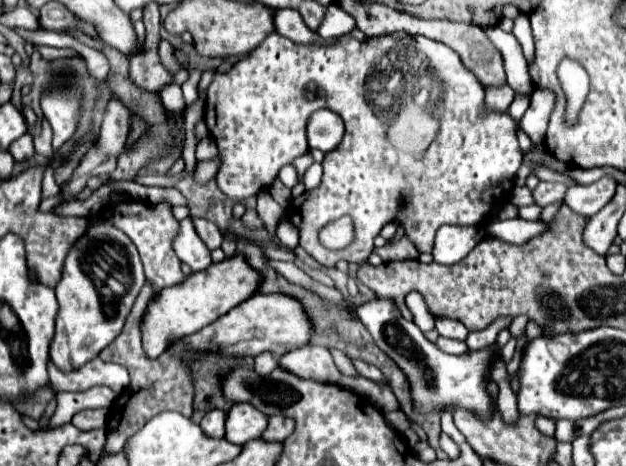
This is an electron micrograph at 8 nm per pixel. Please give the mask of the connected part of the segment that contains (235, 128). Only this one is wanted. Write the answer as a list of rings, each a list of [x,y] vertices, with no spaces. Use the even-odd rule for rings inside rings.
[[[271,33],[249,55],[241,57],[227,73],[217,71],[207,91],[205,123],[217,141],[219,157],[223,161],[217,173],[219,189],[242,203],[246,209],[256,207],[253,203],[255,193],[263,187],[271,187],[283,165],[289,165],[295,157],[309,150],[307,119],[321,107],[331,109],[345,121],[345,137],[337,149],[325,155],[321,185],[313,191],[305,191],[305,195],[299,199],[299,219],[295,219],[295,225],[301,233],[299,245],[325,267],[333,267],[339,259],[345,259],[347,263],[365,263],[369,251],[373,251],[373,239],[387,223],[395,221],[399,221],[403,235],[415,243],[419,253],[431,253],[435,233],[441,225],[481,225],[491,213],[487,199],[493,203],[499,197],[507,197],[511,193],[511,177],[515,177],[515,165],[519,165],[523,157],[517,143],[519,123],[509,113],[485,109],[485,89],[481,87],[479,79],[461,63],[453,49],[439,41],[407,33],[383,35],[367,41],[357,41],[345,35],[329,47],[315,43],[299,45],[279,33]],[[437,95],[441,95],[439,135]],[[431,139],[435,141],[421,155],[407,155],[407,151],[417,149],[417,145],[427,145]],[[343,215],[353,219],[355,239],[345,249],[331,251],[321,245],[319,231],[329,221],[335,221]]]

